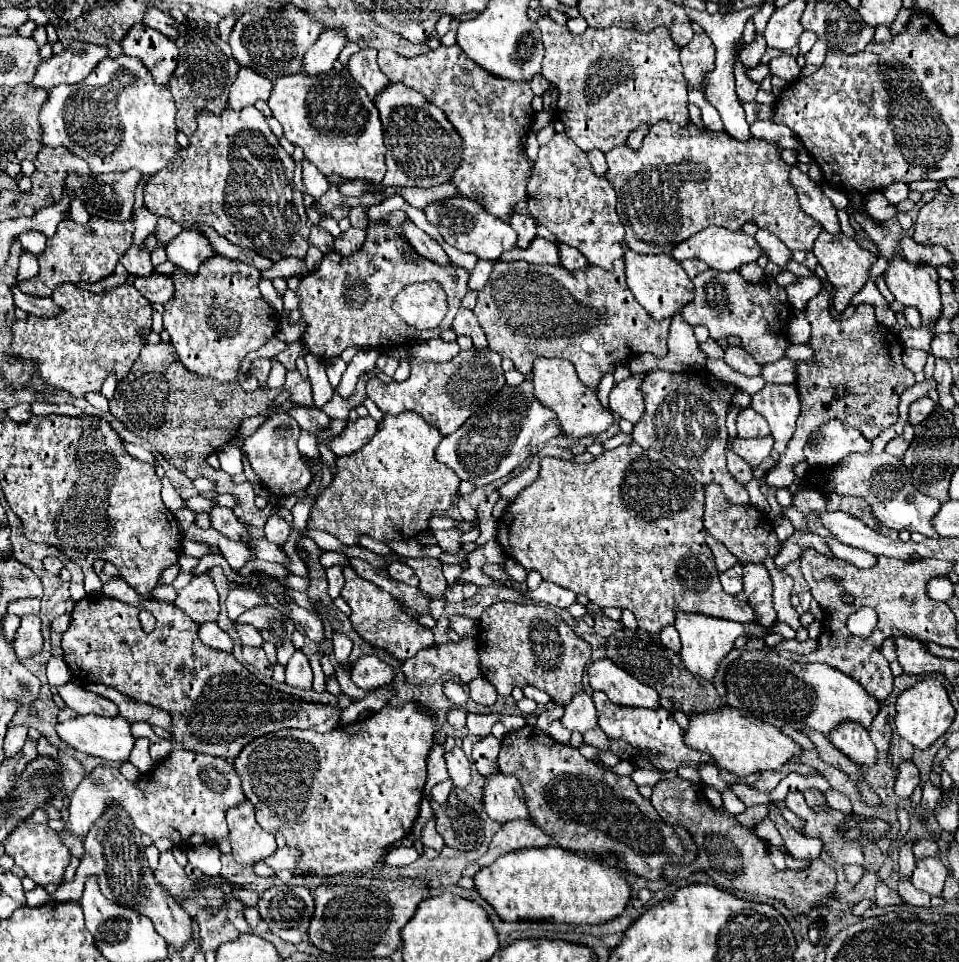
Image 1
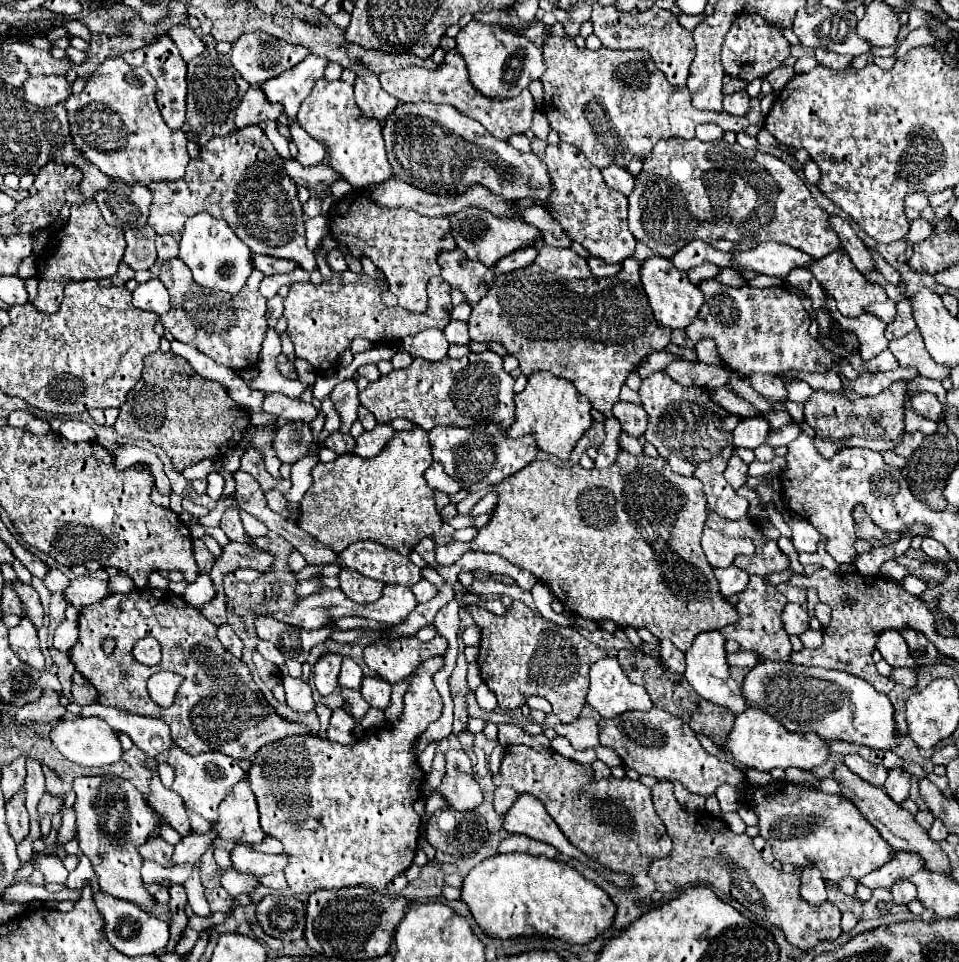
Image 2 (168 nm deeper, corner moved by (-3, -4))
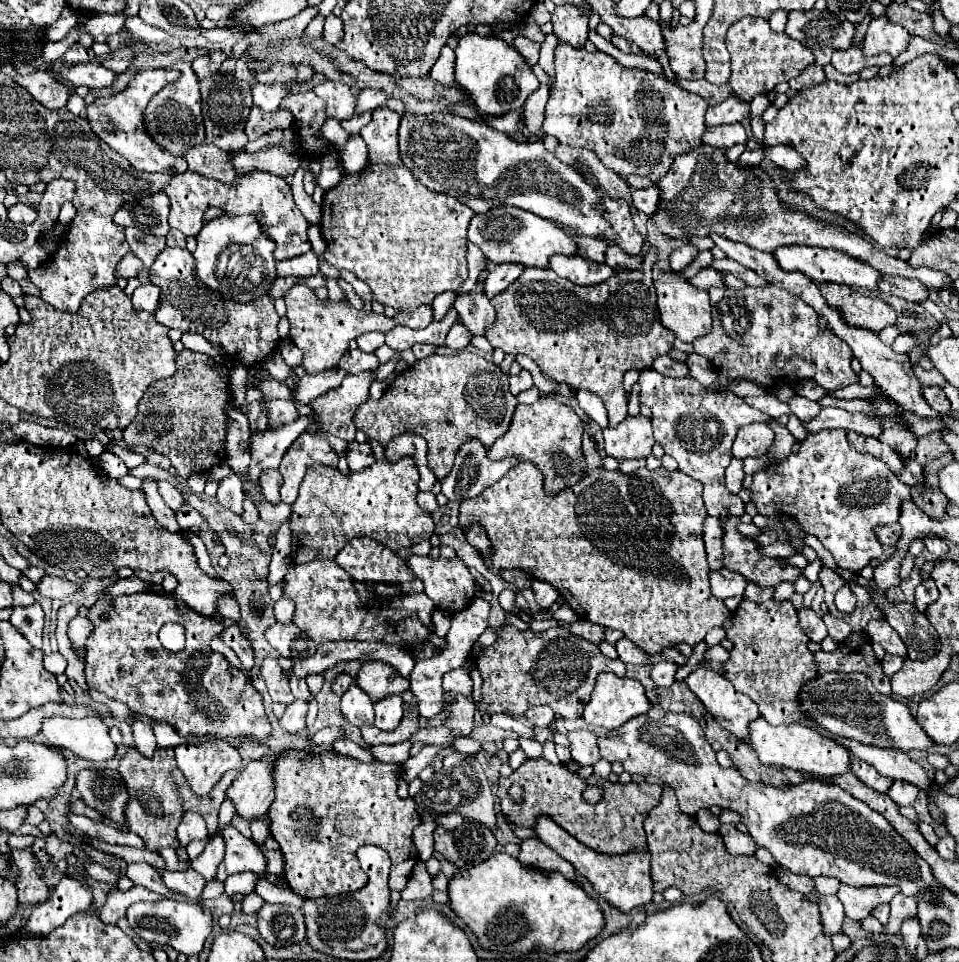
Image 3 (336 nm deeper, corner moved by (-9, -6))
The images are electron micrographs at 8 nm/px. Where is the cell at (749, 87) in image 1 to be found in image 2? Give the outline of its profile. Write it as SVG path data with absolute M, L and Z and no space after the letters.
M737 91L737 93L725 95L725 99L723 99L723 111L743 117L743 115L749 113L749 103L751 103L751 97L747 95L747 91Z

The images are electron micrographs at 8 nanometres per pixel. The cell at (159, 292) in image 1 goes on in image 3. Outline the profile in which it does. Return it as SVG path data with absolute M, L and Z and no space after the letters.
M147 283L147 285L139 285L133 295L131 295L131 301L133 301L133 309L143 309L143 311L149 311L153 313L159 305L159 295L161 291L153 285L153 283Z

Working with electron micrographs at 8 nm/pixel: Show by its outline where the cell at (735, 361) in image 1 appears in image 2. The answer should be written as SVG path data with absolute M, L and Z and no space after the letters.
M751 375L751 387L761 393L765 399L769 399L771 403L779 403L787 399L785 387L783 387L783 379L777 375Z

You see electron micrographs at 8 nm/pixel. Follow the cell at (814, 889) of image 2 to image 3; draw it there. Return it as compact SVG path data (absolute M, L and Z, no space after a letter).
M835 895L829 897L821 897L819 899L819 910L821 914L821 925L823 925L823 933L825 935L837 935L843 931L843 905L841 901L837 901Z

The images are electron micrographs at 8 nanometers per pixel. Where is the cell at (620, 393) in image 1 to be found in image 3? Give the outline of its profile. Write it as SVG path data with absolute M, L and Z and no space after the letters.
M643 415L627 417L603 437L607 455L615 459L647 459L655 445L651 421Z

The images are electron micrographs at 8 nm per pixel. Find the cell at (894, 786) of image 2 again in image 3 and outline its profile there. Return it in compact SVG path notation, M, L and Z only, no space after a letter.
M893 781L891 789L887 791L887 795L897 803L897 805L913 805L915 797L917 797L919 789L907 781Z

